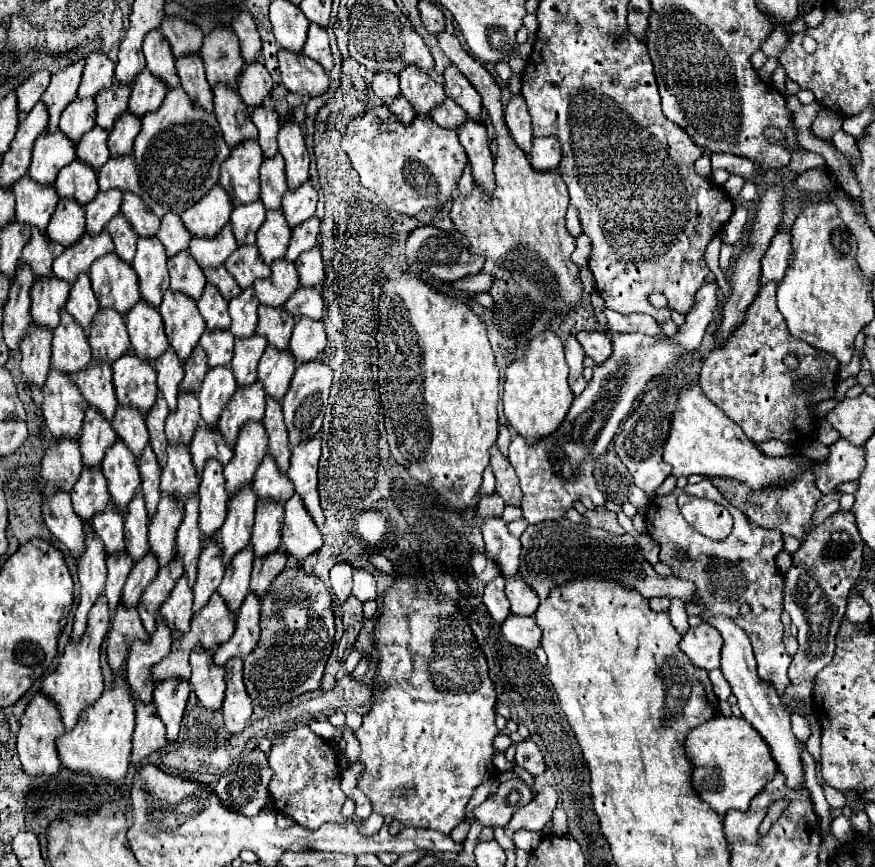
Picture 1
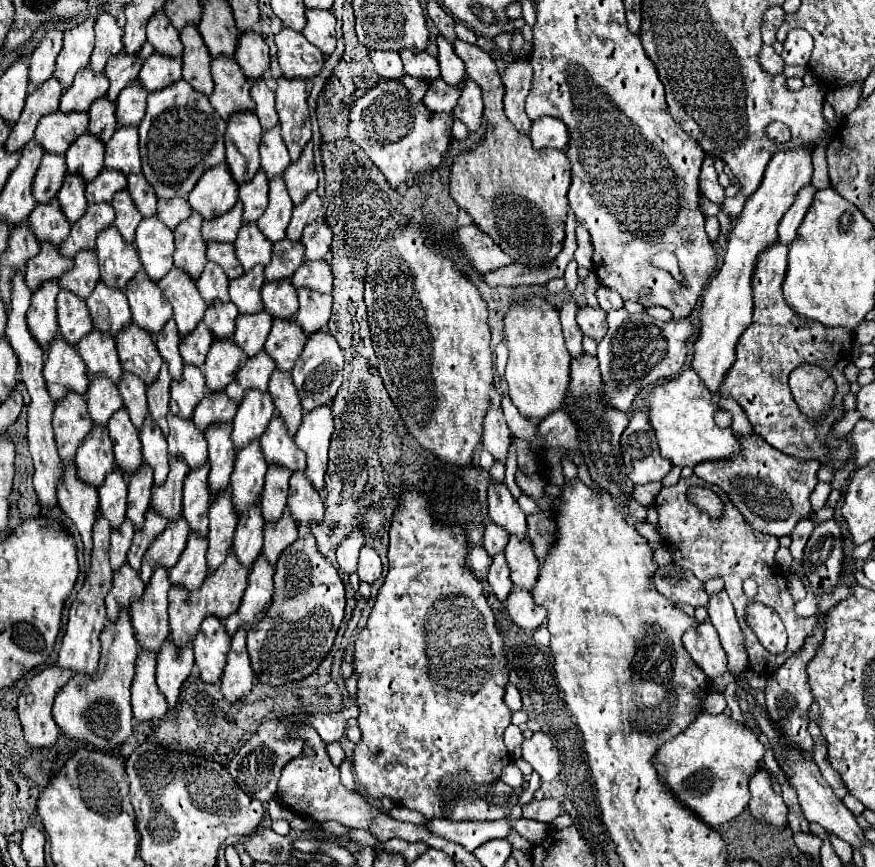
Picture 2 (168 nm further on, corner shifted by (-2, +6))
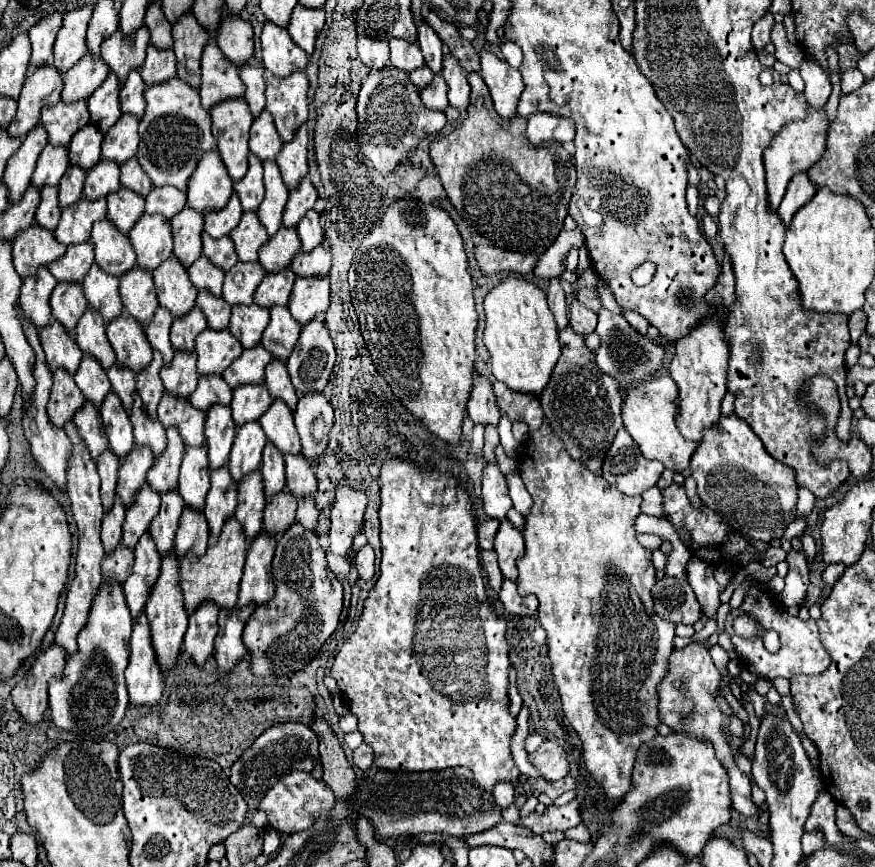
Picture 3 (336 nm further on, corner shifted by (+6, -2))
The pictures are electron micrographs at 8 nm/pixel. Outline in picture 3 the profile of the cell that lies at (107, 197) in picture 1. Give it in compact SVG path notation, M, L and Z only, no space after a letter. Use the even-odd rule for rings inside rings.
M101 159L93 171L87 171L87 181L85 181L85 199L99 199L105 197L121 187L119 183L119 167L115 163L105 163Z

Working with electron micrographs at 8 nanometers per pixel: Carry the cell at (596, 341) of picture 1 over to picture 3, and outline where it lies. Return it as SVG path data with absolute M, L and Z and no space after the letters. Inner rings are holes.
M577 299L569 307L569 325L573 327L575 333L589 335L595 331L597 325L597 313L593 313L589 307L579 303Z

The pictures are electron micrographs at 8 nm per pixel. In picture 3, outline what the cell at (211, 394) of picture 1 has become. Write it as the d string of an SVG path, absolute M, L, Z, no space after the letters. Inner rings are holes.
M207 327L205 331L201 331L201 335L197 335L195 351L199 357L197 369L201 375L221 375L229 367L229 363L233 363L241 355L243 347L231 331L213 331Z

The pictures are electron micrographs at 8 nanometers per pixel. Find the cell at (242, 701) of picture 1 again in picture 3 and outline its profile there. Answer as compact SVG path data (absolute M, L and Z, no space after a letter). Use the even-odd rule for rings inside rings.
M249 603L249 607L231 607L219 611L219 633L215 637L215 661L223 673L231 671L247 651L241 635L253 609L255 609L253 603Z

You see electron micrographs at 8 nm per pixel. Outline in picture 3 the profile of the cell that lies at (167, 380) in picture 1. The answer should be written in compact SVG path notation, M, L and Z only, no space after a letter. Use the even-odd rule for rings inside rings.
M159 307L159 309L155 311L155 315L153 315L153 319L151 319L151 321L147 323L147 327L145 327L145 335L147 335L149 343L151 343L151 347L157 349L157 351L161 351L165 363L171 363L173 353L175 353L175 351L173 351L173 345L171 345L171 341L169 341L171 323L173 323L173 315L169 313L169 309Z

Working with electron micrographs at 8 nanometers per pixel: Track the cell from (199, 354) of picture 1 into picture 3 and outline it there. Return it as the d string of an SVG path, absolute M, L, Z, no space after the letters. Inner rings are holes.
M193 307L187 315L175 317L171 325L171 343L175 349L181 351L193 351L195 337L207 327L205 315L201 315L199 307Z

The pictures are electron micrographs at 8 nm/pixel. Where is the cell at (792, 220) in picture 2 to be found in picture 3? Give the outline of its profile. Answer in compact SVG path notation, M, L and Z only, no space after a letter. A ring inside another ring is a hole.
M801 173L801 175L795 175L787 187L787 193L777 209L777 213L781 215L783 223L789 225L793 215L817 193L817 187L813 187L811 179L807 173Z

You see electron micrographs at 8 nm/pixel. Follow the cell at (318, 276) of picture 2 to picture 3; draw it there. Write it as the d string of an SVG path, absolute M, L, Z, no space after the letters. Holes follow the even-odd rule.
M325 243L317 245L313 251L299 251L291 263L297 277L325 277L331 269L331 251Z

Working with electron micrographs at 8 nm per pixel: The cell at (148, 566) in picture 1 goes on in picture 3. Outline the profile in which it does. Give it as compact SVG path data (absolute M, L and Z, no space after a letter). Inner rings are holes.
M145 483L141 491L137 491L137 503L133 503L133 509L127 511L125 523L123 523L123 543L127 547L135 547L139 537L149 529L153 517L159 511L159 495Z

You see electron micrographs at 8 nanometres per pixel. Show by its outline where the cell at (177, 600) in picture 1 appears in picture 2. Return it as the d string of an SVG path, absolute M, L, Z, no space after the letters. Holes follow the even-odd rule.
M189 535L187 547L177 561L177 565L169 571L169 583L183 587L187 593L193 593L201 587L207 577L207 539L197 535Z

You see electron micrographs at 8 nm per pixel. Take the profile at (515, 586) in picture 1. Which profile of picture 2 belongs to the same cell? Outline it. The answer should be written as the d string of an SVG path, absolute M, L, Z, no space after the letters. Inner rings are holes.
M511 535L509 543L505 547L505 559L507 559L507 565L509 565L513 585L525 587L527 591L531 591L537 583L539 561L533 555L529 539L521 541L521 539Z

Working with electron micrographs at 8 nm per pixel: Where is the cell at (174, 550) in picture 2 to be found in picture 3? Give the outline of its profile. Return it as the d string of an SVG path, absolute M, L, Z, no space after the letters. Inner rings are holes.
M177 489L165 491L165 495L161 495L161 509L157 513L157 519L153 519L153 525L149 527L161 555L173 549L173 539L181 511L183 511L183 503L181 503L181 495L177 495Z

